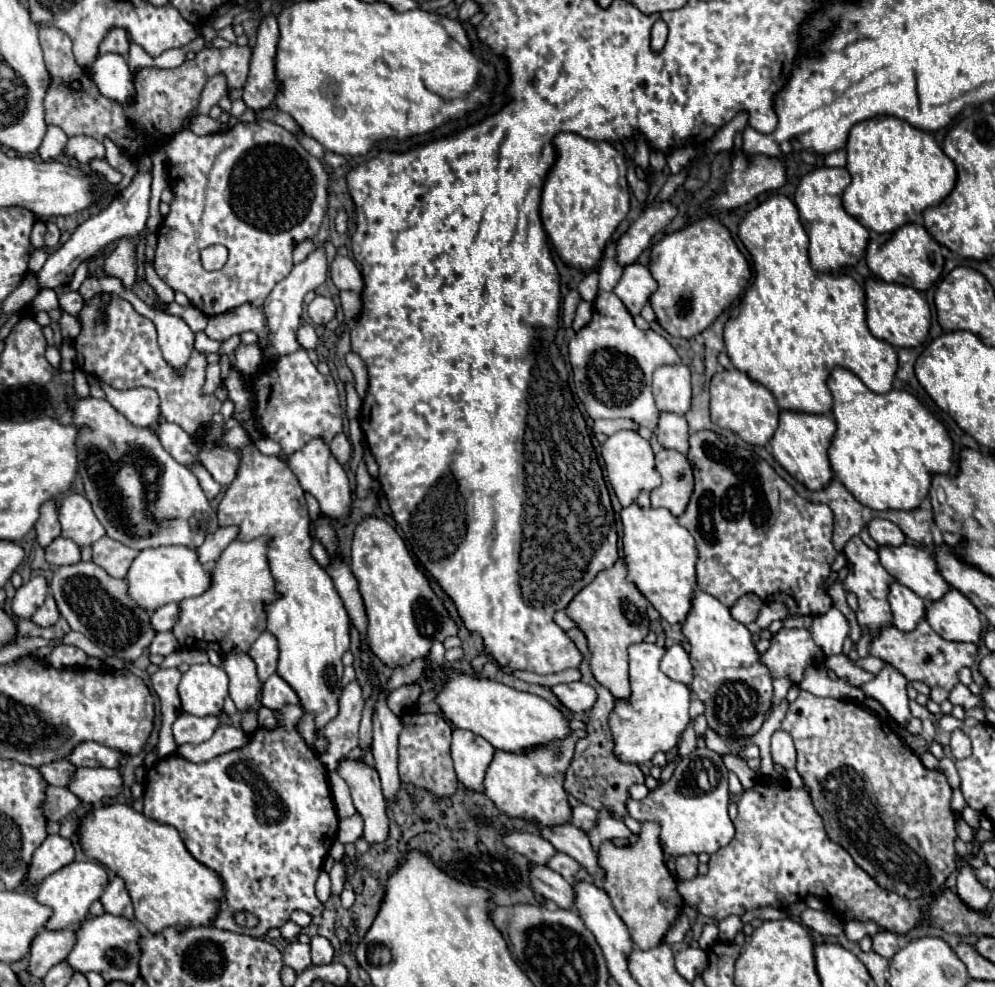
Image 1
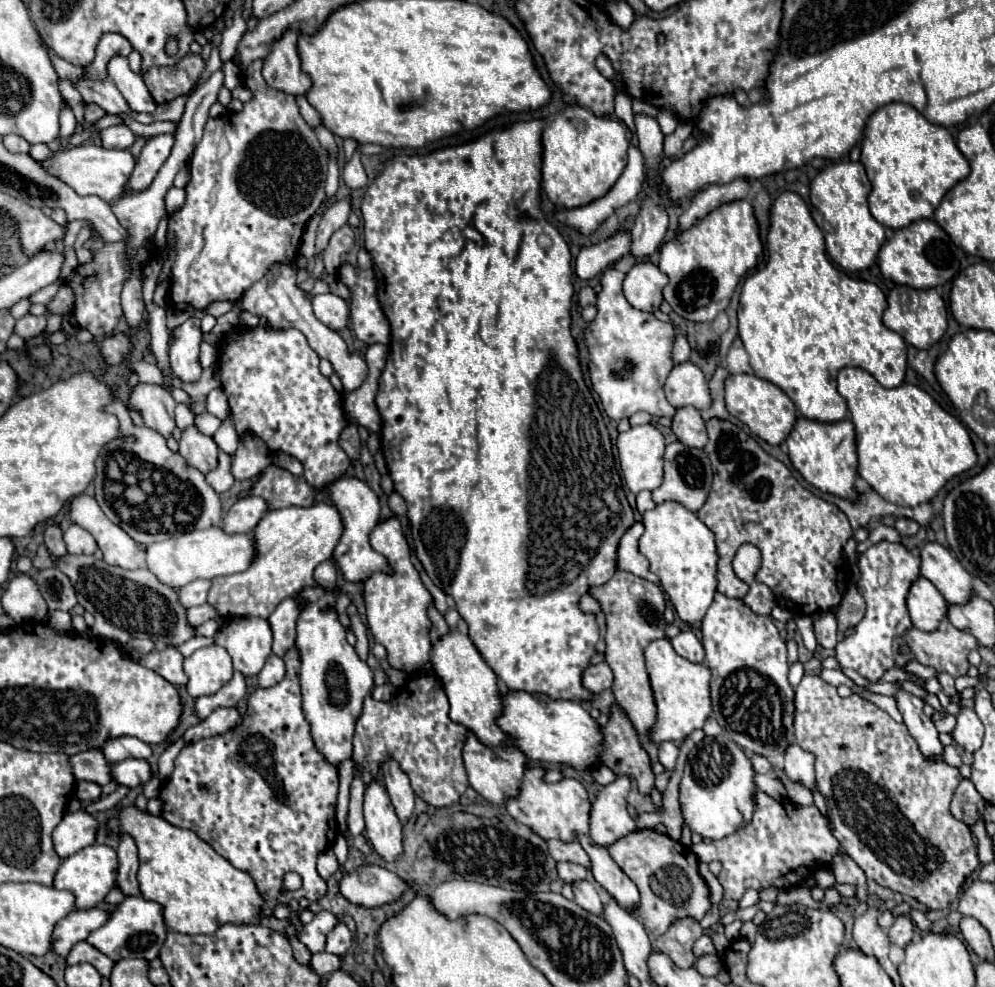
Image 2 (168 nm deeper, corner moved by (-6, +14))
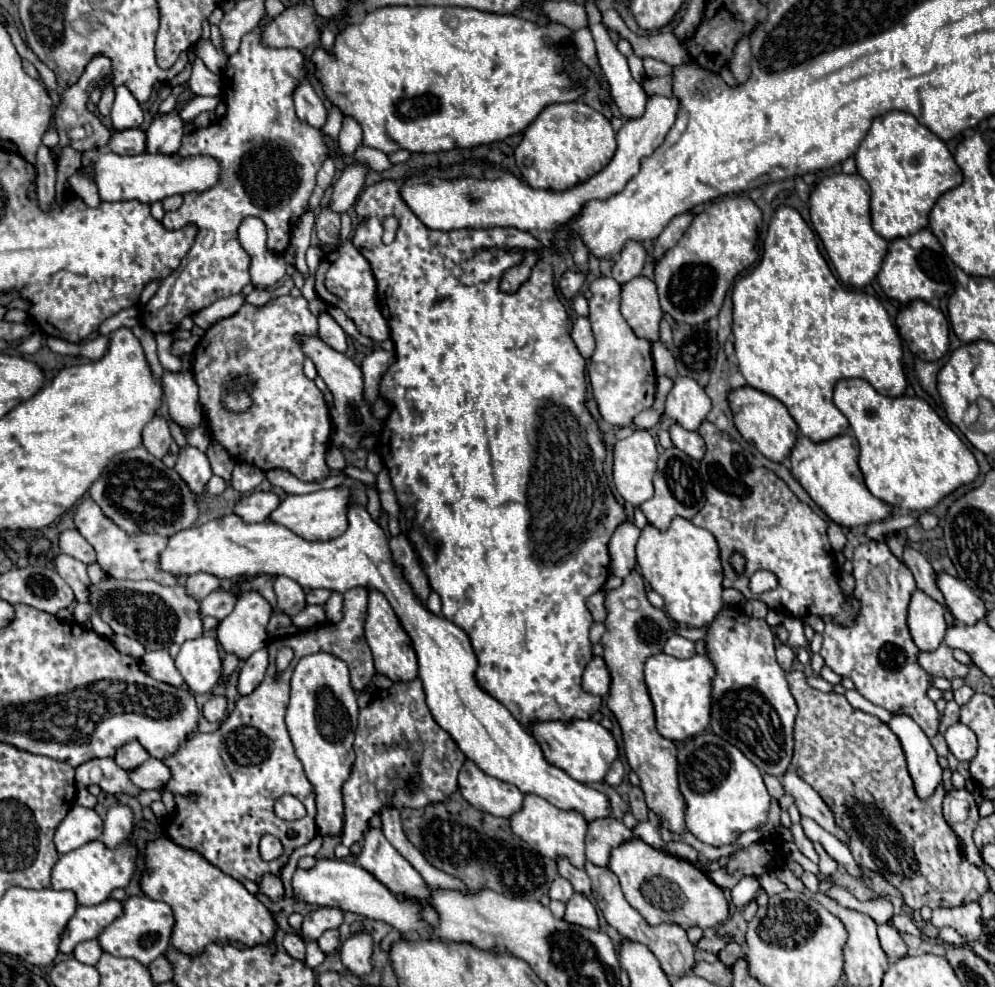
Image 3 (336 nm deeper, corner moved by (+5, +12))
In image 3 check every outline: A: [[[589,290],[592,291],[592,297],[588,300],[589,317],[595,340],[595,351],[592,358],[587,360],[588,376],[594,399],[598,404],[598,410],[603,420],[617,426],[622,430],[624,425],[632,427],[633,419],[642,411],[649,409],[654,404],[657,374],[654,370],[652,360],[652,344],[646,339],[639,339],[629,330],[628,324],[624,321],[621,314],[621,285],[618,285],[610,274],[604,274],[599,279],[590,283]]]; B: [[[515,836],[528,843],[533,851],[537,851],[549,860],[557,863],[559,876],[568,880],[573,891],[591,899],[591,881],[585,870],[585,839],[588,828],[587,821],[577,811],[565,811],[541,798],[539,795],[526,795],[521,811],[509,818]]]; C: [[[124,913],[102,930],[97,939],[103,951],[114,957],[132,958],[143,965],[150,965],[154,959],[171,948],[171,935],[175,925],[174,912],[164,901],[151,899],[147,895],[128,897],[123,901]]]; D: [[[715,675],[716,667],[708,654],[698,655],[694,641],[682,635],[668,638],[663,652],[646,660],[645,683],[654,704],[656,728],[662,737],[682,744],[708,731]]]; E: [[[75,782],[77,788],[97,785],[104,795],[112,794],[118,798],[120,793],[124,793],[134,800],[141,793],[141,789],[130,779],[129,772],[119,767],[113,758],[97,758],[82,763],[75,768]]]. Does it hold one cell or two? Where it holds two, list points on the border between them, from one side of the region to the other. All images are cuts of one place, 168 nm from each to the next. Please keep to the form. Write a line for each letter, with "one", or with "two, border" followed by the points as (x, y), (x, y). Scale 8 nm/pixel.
A: one
B: two, border (554, 860), (558, 857), (563, 857), (577, 868), (584, 870)
C: one
D: two, border (662, 652), (678, 658), (687, 658), (697, 654)
E: one

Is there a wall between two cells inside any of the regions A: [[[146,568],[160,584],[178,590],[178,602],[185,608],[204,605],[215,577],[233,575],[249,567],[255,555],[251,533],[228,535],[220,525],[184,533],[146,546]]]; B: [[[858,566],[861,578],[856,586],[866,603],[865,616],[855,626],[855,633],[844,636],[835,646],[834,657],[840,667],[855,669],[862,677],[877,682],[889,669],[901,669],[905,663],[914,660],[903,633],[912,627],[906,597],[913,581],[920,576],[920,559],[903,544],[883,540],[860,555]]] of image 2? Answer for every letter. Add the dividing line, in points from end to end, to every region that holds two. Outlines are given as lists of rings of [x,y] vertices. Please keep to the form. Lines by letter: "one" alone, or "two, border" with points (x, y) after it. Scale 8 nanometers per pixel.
A: two, border (210, 580), (196, 578), (187, 582), (178, 590)
B: one

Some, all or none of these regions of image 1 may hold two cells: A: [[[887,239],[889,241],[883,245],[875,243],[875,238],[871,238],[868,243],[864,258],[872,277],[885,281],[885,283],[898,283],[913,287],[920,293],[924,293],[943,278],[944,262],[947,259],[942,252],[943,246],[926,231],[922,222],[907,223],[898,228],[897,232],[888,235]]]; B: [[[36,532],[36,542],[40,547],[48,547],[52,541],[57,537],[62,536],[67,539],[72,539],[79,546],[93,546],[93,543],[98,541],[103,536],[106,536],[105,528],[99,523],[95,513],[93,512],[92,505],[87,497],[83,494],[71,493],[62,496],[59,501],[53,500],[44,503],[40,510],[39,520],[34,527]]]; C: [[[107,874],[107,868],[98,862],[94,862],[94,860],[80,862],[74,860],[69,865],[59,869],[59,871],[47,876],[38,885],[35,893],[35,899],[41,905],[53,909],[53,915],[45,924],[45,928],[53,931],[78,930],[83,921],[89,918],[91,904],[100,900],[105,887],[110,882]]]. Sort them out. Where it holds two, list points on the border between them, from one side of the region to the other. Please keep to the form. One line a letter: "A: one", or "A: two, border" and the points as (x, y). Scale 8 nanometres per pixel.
A: one
B: two, border (58, 501), (56, 507), (61, 535)
C: one

